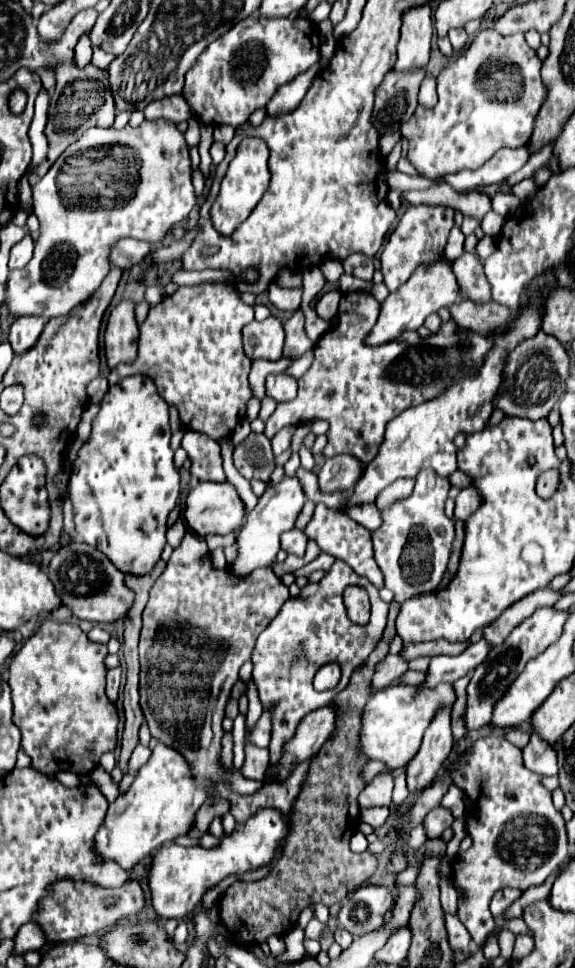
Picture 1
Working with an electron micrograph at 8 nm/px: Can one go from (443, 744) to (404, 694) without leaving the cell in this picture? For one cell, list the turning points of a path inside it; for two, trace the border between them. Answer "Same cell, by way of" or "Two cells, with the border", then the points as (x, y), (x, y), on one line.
Two cells, with the border (406, 767), (417, 755), (425, 730), (429, 727), (429, 724), (432, 724), (437, 712), (440, 712), (442, 707), (451, 706)

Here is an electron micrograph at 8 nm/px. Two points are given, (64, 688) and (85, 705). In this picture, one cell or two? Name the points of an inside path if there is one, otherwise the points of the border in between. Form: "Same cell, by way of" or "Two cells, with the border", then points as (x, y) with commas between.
Same cell, by way of (68, 680)

